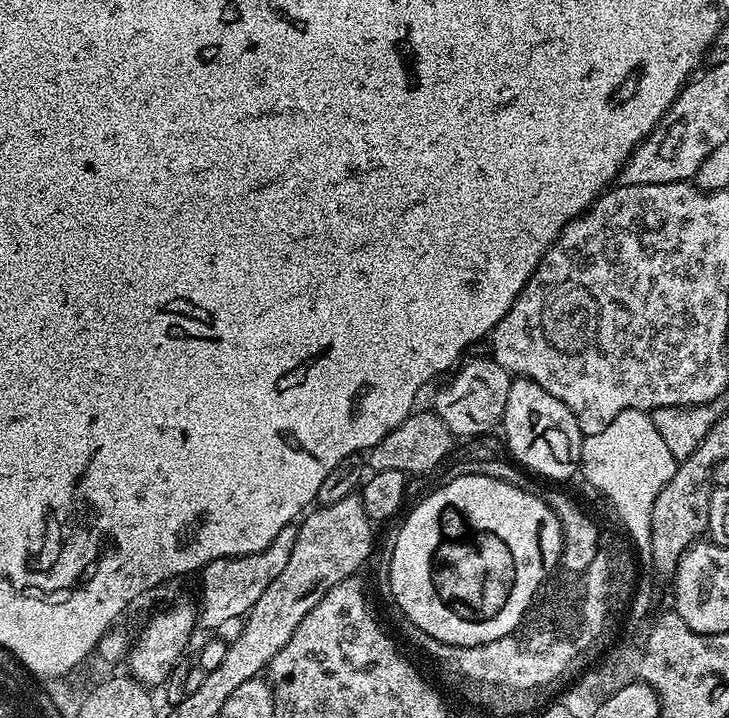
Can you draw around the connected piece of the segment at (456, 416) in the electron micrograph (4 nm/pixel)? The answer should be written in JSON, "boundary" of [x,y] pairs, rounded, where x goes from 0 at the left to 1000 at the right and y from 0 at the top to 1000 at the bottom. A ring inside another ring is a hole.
{"boundary":[[[674,499],[665,501],[647,501],[604,547],[598,552],[598,564],[595,572],[604,581],[621,609],[631,607],[658,607],[663,602],[669,602],[675,595],[684,592],[691,582],[694,571],[694,549],[700,549],[700,538],[704,525],[686,508],[684,504]]]}

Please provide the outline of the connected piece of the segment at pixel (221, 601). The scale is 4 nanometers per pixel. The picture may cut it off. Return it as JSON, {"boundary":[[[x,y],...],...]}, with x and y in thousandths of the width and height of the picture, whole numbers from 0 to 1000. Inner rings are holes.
{"boundary":[[[405,728],[394,730],[387,738],[381,738],[381,749],[365,760],[365,766],[354,766],[348,772],[336,774],[318,774],[288,783],[273,798],[274,806],[274,841],[272,840],[272,864],[276,870],[285,875],[302,875],[317,864],[328,865],[339,858],[340,852],[359,833],[365,816],[387,799],[392,781],[403,766],[406,753]]]}

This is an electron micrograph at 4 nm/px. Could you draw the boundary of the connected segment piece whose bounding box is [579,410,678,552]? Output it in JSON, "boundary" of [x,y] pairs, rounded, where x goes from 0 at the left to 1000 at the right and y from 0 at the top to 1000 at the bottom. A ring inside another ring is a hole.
{"boundary":[[[856,571],[829,599],[797,611],[794,662],[840,699],[866,752],[883,769],[894,762],[897,699],[925,663],[930,645],[925,634],[926,625],[914,620],[883,572]]]}

